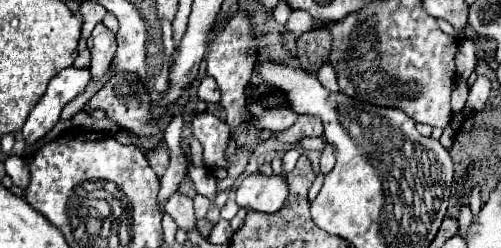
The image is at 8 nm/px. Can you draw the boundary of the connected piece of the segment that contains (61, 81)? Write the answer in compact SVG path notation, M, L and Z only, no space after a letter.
M68 67L62 69L48 85L44 97L40 103L32 109L24 129L22 137L26 145L34 145L40 141L46 133L54 129L54 125L60 119L60 113L68 101L72 101L76 95L80 95L90 81L90 71L88 69L76 69Z

